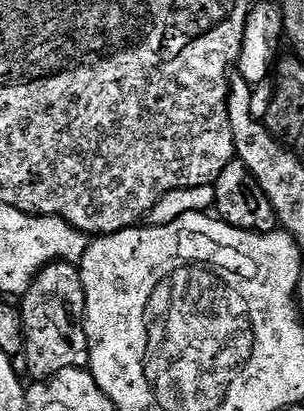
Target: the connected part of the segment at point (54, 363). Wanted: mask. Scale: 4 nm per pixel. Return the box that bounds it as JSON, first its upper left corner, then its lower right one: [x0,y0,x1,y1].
[20,261,89,379]

